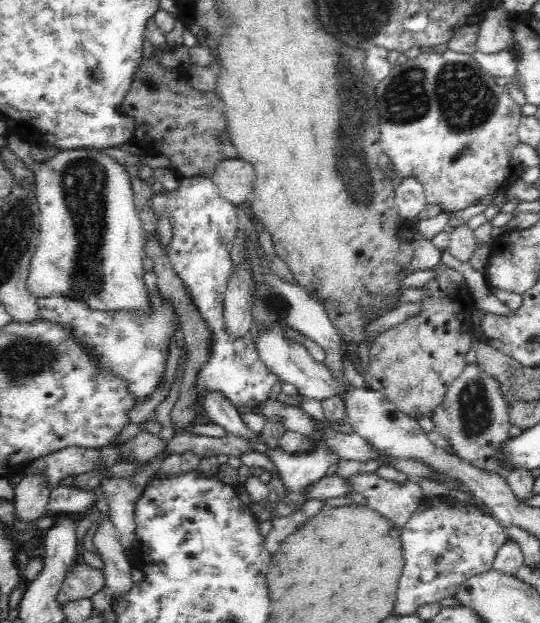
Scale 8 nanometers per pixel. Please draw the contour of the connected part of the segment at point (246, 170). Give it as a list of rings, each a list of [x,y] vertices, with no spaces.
[[[239,157],[218,163],[211,178],[218,195],[237,207],[249,203],[253,195],[255,179],[253,165]]]

